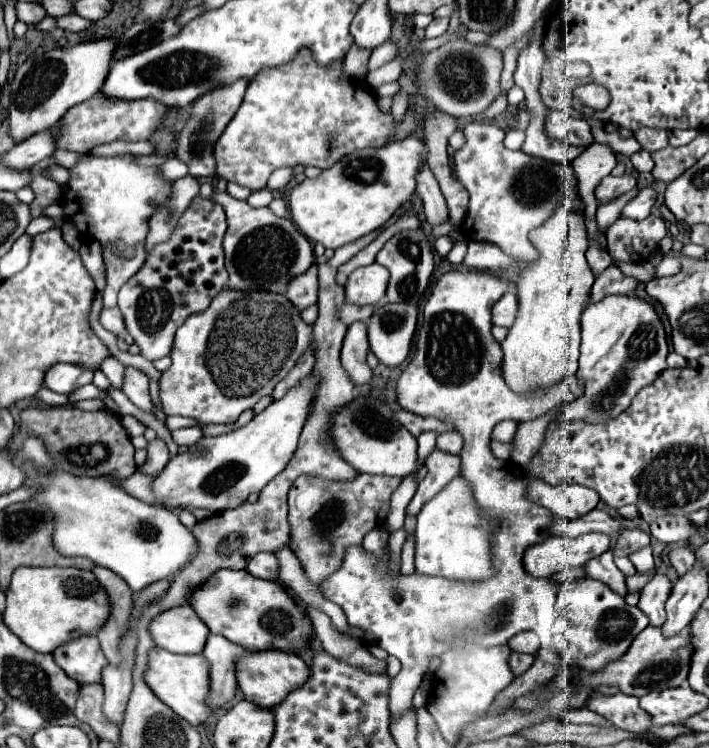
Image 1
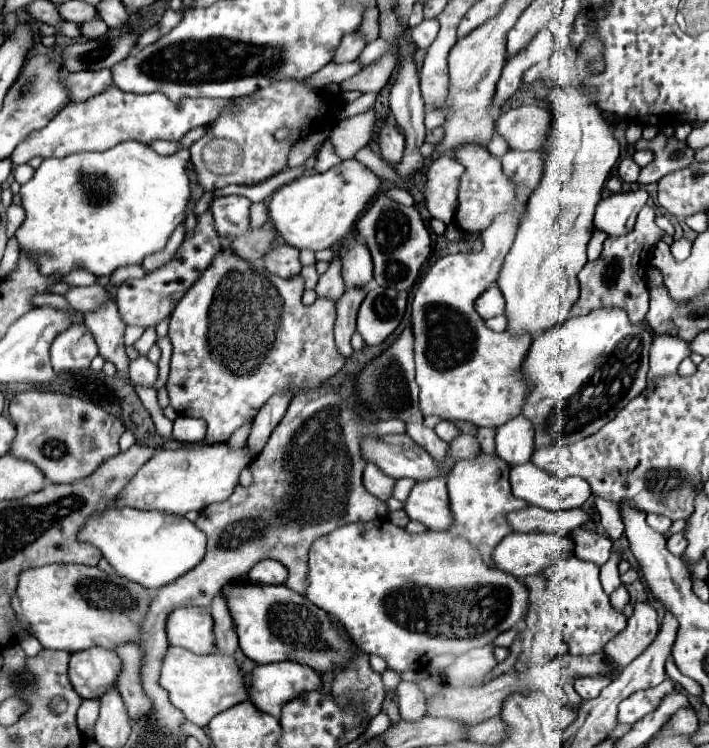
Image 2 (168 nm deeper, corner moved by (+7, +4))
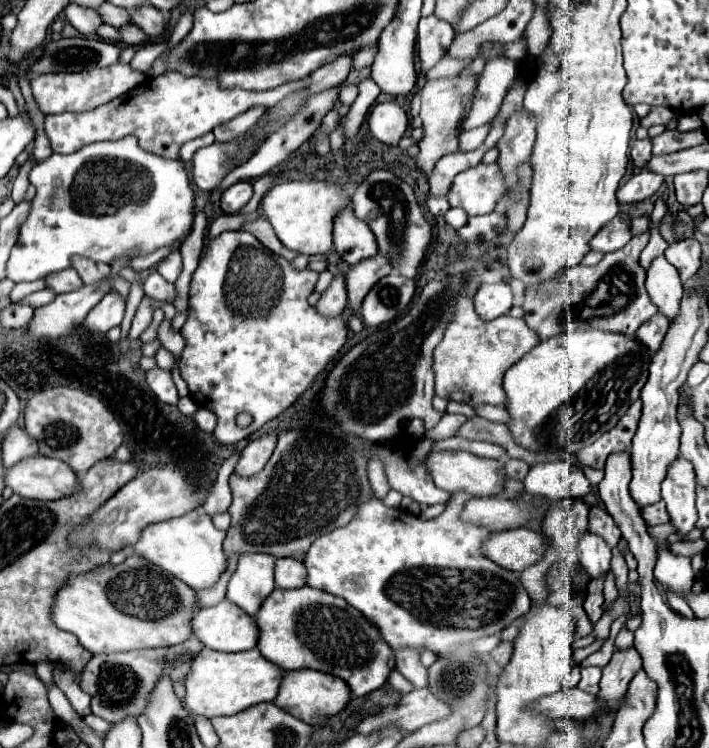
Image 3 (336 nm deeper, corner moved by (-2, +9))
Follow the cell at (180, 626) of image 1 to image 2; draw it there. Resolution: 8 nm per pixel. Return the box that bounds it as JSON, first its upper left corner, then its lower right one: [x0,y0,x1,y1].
[167,607,213,653]

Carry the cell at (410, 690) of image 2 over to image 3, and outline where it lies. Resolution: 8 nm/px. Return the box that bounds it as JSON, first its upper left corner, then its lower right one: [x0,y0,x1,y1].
[396,648,428,688]

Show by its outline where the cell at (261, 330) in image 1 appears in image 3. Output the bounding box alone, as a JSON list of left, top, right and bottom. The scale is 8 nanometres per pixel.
[178,230,348,444]

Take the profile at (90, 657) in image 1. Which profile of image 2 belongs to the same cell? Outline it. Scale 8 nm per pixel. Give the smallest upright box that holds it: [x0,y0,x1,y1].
[69,647,121,699]

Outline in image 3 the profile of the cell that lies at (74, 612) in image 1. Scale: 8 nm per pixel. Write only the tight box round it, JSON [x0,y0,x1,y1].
[52,554,198,654]

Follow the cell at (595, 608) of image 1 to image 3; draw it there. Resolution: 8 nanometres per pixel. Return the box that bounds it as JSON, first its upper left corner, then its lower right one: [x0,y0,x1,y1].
[576,530,612,578]

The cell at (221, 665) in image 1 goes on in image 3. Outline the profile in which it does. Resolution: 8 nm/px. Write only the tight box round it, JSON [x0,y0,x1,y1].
[226,554,276,616]

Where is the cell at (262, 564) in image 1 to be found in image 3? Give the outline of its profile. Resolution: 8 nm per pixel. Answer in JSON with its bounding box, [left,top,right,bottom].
[274,558,306,590]

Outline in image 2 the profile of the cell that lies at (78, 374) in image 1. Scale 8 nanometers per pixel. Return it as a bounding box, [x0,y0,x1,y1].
[51,325,97,373]

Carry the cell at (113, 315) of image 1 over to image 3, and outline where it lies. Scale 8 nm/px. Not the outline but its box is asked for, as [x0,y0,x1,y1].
[44,268,82,294]

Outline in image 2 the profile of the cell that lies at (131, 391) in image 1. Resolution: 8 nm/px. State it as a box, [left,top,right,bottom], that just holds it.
[85,297,129,381]

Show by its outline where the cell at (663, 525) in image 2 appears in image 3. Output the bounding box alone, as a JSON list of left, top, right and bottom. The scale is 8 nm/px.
[640,500,670,526]

